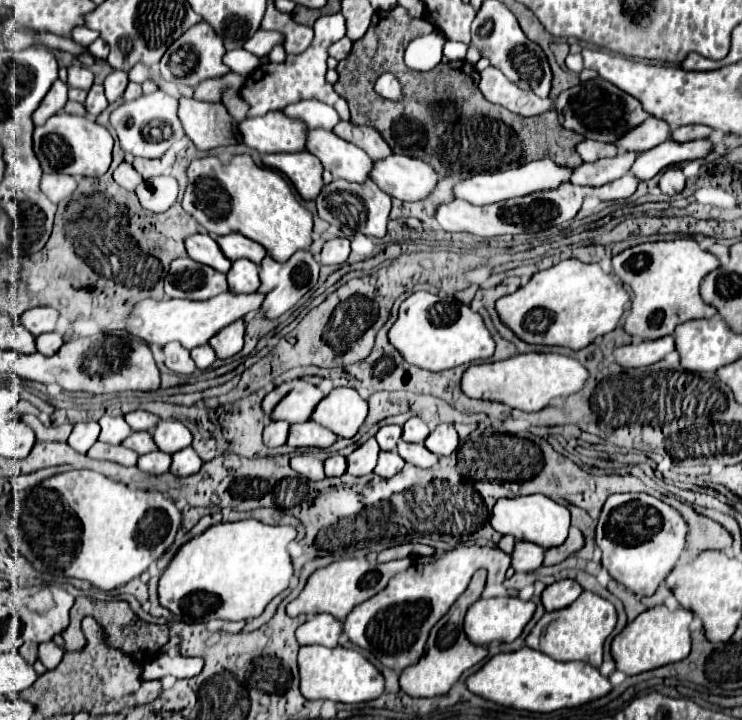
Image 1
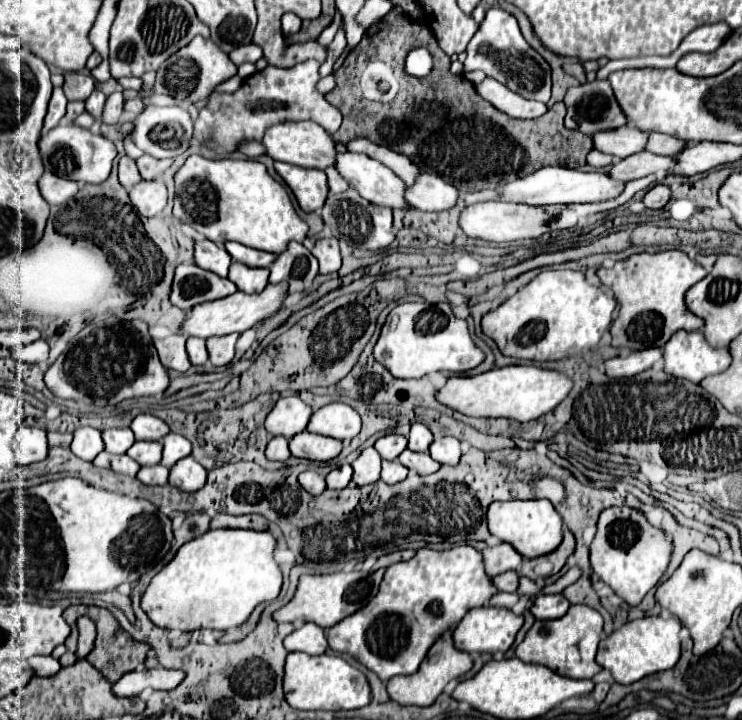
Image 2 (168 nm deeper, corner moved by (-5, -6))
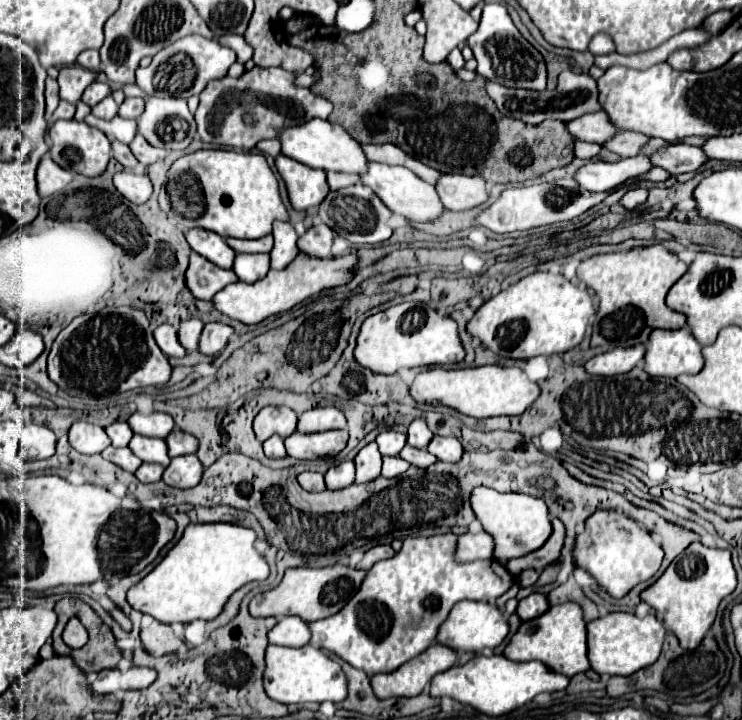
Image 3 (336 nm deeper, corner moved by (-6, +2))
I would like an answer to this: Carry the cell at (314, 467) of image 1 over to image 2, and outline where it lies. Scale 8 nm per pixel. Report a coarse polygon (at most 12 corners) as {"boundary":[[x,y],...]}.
{"boundary":[[315,470],[299,474],[299,484],[319,496],[325,490],[325,478]]}

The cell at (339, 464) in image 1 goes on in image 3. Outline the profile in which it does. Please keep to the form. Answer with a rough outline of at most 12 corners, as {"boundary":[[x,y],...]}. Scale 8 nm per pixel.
{"boundary":[[344,460],[326,472],[326,488],[354,482],[354,462]]}

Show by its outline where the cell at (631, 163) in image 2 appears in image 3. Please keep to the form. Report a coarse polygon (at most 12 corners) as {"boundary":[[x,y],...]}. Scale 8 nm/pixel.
{"boundary":[[668,144],[650,162],[672,176],[698,170],[706,156],[698,146]]}

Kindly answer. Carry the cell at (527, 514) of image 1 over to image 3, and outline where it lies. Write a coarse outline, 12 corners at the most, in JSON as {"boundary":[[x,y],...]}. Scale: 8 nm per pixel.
{"boundary":[[480,486],[472,510],[496,560],[538,550],[552,534],[538,496]]}

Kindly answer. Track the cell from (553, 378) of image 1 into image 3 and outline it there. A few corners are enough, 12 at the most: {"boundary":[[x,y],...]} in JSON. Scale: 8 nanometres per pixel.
{"boundary":[[518,366],[424,370],[410,392],[474,418],[522,414],[540,386]]}

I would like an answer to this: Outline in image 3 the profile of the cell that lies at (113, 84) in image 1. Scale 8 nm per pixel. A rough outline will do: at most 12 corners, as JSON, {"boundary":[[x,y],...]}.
{"boundary":[[112,94],[92,108],[92,114],[104,120],[118,114]]}

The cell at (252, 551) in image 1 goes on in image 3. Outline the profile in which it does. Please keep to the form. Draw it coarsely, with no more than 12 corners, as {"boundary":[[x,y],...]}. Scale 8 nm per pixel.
{"boundary":[[188,524],[126,600],[160,622],[214,620],[270,576],[238,524]]}

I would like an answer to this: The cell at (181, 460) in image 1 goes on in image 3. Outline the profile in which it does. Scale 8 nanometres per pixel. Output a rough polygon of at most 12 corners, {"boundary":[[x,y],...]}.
{"boundary":[[196,454],[176,456],[162,480],[174,488],[194,488],[204,466]]}

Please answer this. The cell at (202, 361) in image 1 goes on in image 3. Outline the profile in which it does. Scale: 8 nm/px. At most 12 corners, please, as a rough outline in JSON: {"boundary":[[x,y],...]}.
{"boundary":[[186,320],[178,332],[180,344],[188,352],[198,350],[202,324]]}

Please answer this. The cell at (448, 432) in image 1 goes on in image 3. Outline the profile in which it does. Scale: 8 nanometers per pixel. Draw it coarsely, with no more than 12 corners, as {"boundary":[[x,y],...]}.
{"boundary":[[434,436],[428,444],[442,462],[458,462],[462,444],[454,436]]}

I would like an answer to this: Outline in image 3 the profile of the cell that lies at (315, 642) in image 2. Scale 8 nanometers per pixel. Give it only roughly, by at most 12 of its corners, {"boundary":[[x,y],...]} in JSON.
{"boundary":[[282,618],[268,632],[270,644],[300,648],[310,644],[308,622]]}

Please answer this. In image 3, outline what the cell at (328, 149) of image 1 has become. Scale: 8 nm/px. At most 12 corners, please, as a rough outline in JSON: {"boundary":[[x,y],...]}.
{"boundary":[[368,162],[360,182],[412,222],[440,216],[436,188],[404,166]]}

